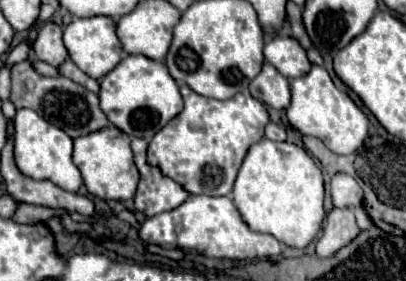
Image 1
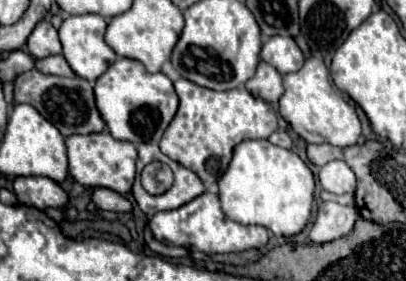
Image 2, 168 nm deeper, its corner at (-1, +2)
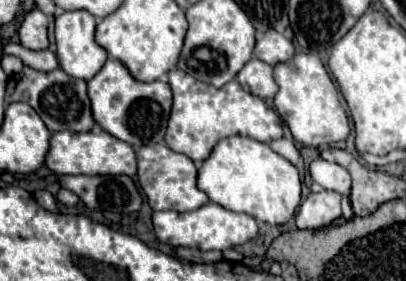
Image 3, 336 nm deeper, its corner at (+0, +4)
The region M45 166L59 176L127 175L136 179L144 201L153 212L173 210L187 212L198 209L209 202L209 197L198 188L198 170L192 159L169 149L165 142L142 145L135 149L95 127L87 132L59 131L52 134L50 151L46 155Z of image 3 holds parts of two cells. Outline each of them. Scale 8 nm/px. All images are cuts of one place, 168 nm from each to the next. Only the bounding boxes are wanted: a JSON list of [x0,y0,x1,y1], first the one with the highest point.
[[45,127,137,179],[136,142,209,212]]

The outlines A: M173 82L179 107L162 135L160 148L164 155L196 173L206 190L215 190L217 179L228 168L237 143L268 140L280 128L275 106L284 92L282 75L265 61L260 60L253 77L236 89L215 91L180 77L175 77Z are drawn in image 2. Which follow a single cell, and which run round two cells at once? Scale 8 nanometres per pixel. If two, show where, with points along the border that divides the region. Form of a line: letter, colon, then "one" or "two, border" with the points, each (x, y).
A: two, border (243, 87), (255, 96), (259, 96), (275, 105)

